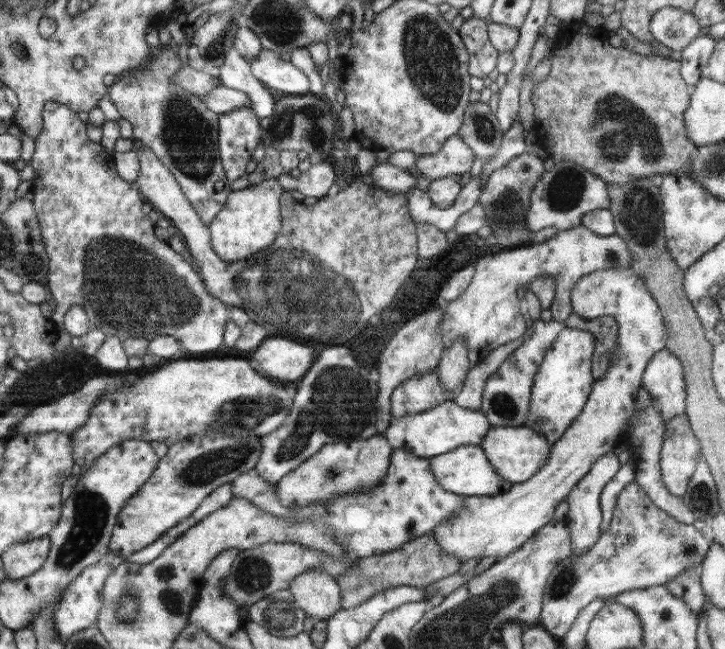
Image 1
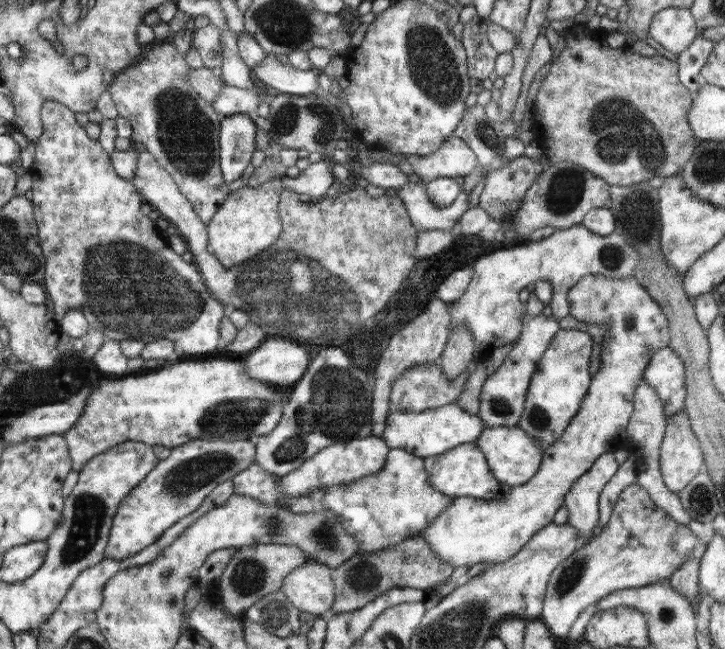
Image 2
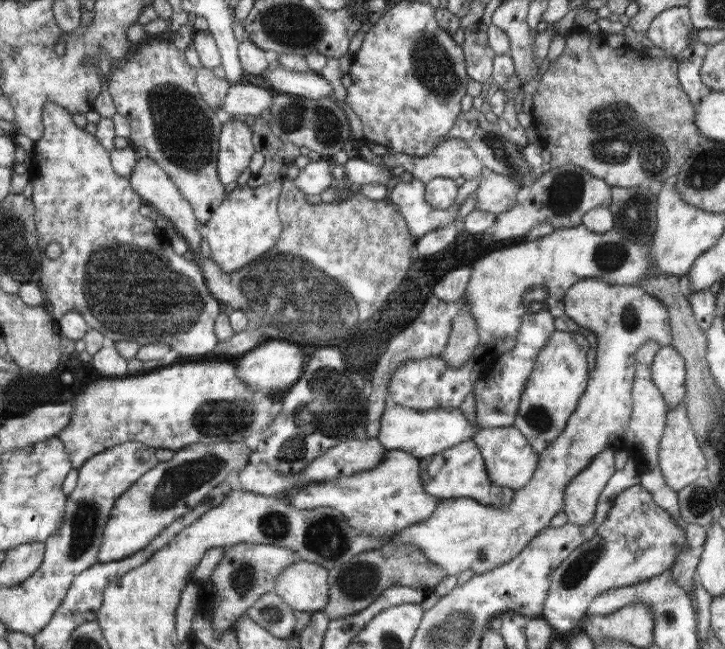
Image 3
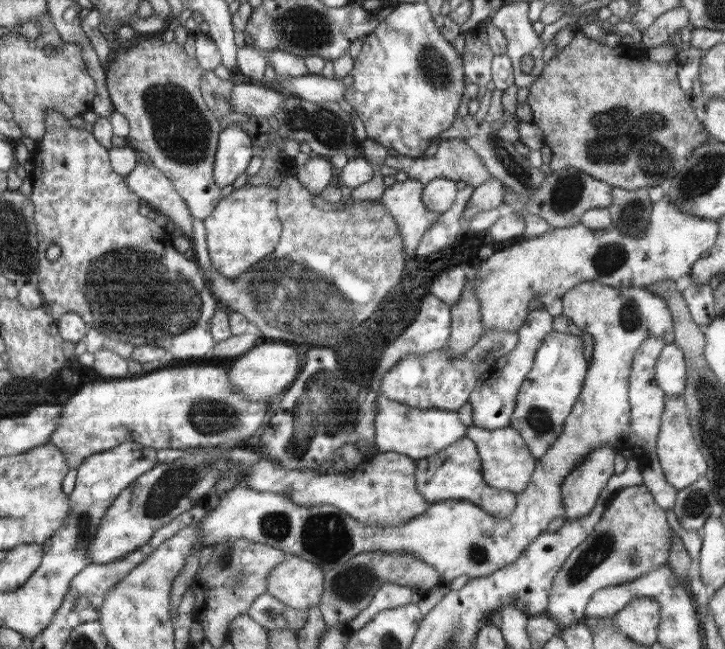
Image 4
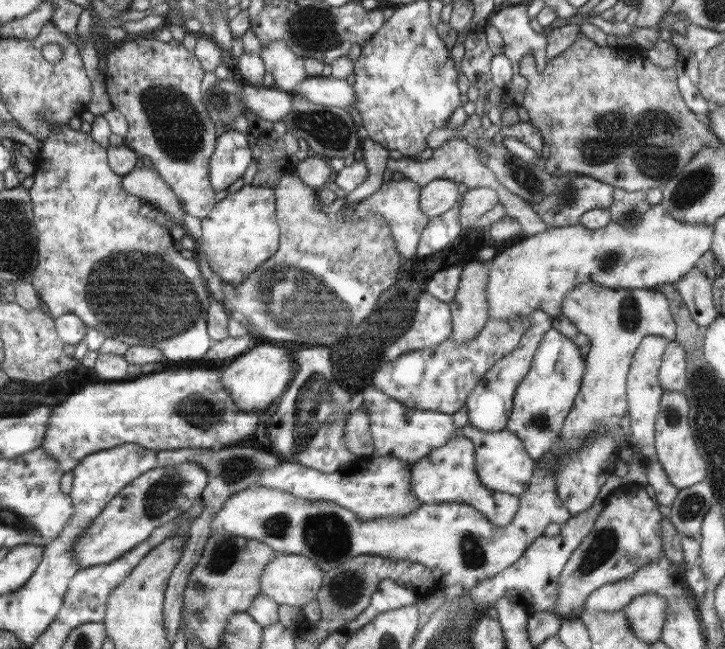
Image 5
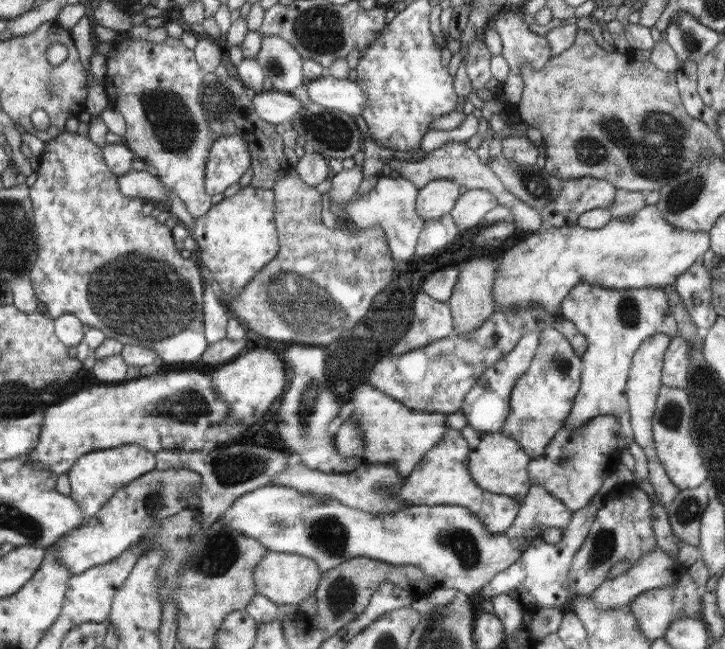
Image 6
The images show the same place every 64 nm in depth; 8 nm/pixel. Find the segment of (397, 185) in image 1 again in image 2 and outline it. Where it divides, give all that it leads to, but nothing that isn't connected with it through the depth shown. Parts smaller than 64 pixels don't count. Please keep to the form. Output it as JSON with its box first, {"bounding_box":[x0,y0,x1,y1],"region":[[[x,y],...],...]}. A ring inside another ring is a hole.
{"bounding_box":[351,160,409,190],"region":[[[385,160],[375,162],[373,166],[361,166],[359,162],[351,162],[353,166],[353,174],[359,178],[365,178],[369,182],[371,188],[381,188],[381,190],[397,190],[403,188],[405,184],[409,184],[407,174],[403,174],[397,164],[389,164]]]}

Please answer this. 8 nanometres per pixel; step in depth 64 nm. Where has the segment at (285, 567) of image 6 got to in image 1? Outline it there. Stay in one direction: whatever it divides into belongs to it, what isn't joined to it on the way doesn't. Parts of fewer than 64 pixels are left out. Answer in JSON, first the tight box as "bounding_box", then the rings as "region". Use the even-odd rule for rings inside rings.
{"bounding_box":[287,568,341,620],"region":[[[311,568],[299,574],[287,590],[293,592],[299,608],[315,620],[327,620],[341,610],[341,586],[323,568]]]}

